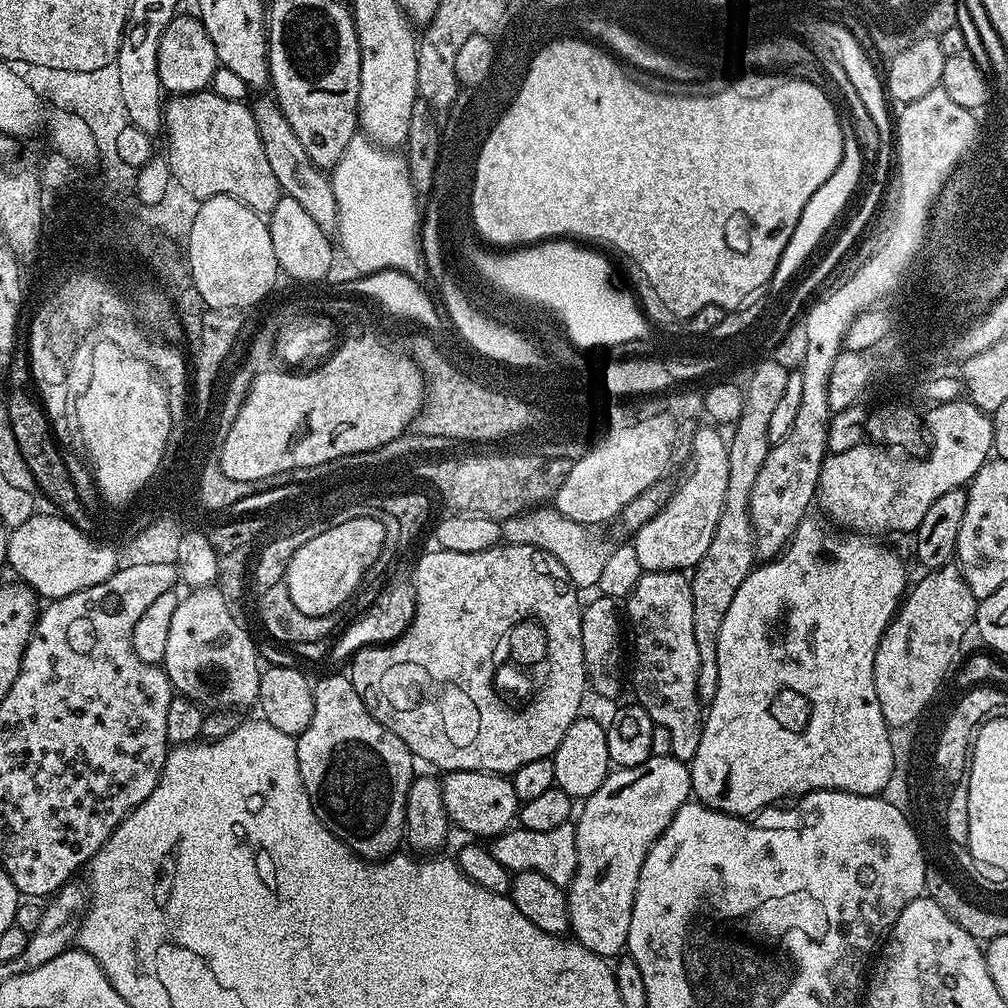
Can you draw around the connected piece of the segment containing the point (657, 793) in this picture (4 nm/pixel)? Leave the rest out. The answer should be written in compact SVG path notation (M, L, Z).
M653 756L642 766L616 768L583 801L584 809L579 809L575 817L576 849L578 862L571 884L567 885L568 909L570 910L570 932L582 945L594 954L605 958L616 958L627 949L630 914L634 910L634 894L638 886L638 874L650 846L670 826L674 814L682 805L689 803L692 791L692 769L683 760L670 756Z

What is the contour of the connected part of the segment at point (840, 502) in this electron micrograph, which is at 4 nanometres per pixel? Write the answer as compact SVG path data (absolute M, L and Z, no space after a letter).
M968 398L937 403L929 408L928 414L926 412L923 417L928 444L928 455L925 459L916 459L908 456L903 450L893 450L887 446L875 448L869 442L860 443L850 450L825 455L824 465L820 471L818 508L820 504L821 510L825 512L823 515L833 525L841 524L836 526L856 534L881 534L880 532L884 531L915 533L936 499L950 491L963 489L975 478L981 466L988 463L994 452L994 430L992 416L989 413L983 412Z

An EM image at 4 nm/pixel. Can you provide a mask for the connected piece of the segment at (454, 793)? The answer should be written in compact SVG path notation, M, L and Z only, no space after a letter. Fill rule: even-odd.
M450 772L443 777L445 808L451 823L469 832L469 837L495 838L513 827L521 801L514 794L514 786L507 775L499 772Z

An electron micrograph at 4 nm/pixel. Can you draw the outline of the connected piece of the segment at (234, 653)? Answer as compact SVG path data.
M216 586L187 594L174 610L162 661L173 689L205 710L241 710L247 704L255 705L262 668L256 665L256 648L247 630L232 617L225 594Z

